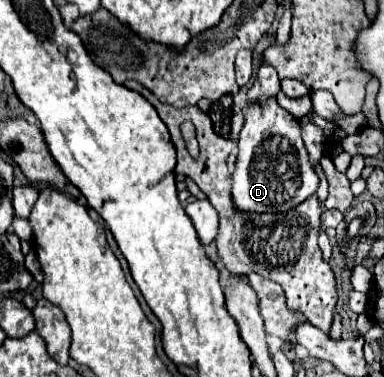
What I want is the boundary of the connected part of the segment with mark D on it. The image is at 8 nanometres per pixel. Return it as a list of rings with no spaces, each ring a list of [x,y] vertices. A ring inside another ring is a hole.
[[[268,97],[268,101],[248,105],[246,121],[238,139],[238,159],[232,173],[232,201],[240,213],[286,213],[300,205],[304,199],[314,195],[318,189],[318,175],[308,163],[308,153],[304,149],[300,137],[300,123],[286,109],[282,109],[276,97]]]

